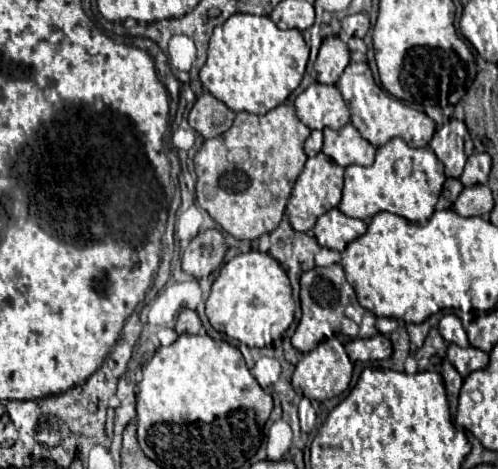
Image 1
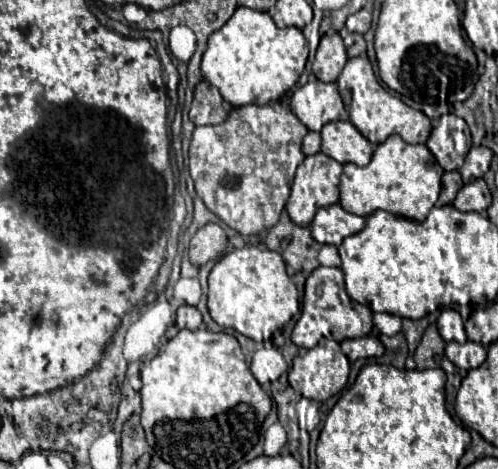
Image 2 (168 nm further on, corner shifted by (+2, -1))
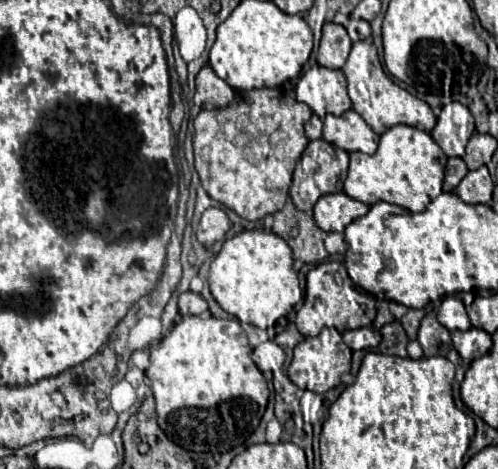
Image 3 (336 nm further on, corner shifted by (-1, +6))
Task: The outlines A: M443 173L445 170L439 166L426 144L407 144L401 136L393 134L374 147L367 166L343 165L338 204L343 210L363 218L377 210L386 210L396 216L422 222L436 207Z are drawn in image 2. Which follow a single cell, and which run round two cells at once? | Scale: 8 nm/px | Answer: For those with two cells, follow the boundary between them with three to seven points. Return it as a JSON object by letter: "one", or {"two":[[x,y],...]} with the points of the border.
{"A":"one"}

